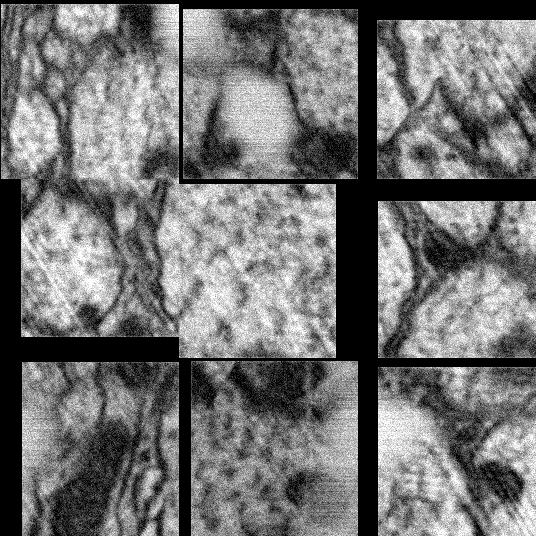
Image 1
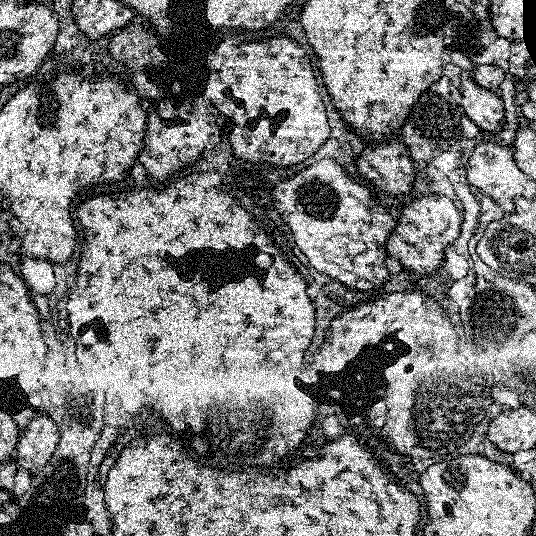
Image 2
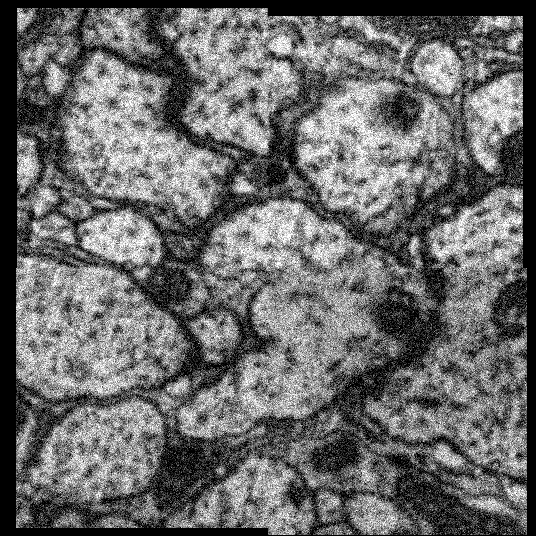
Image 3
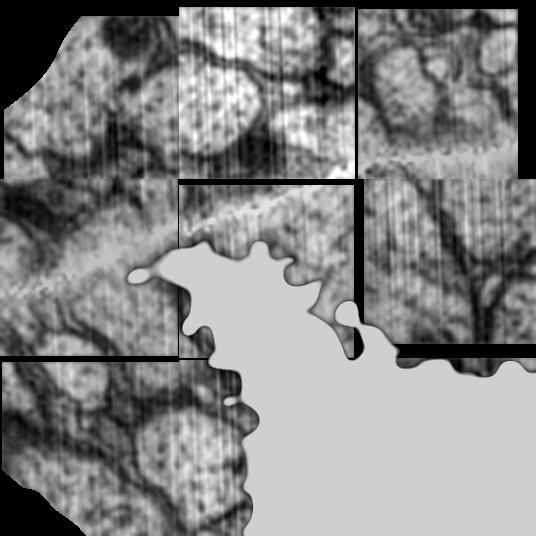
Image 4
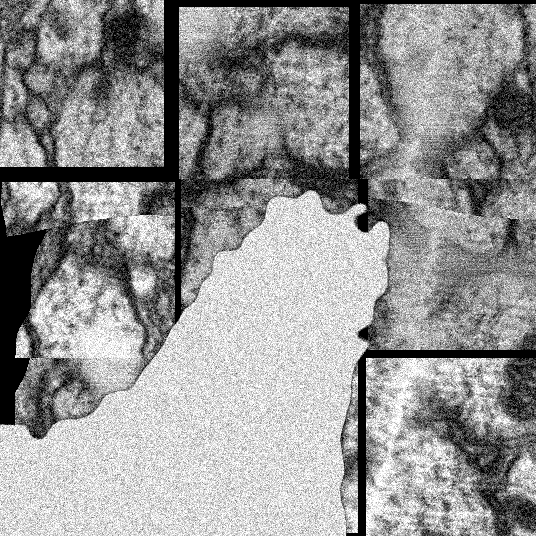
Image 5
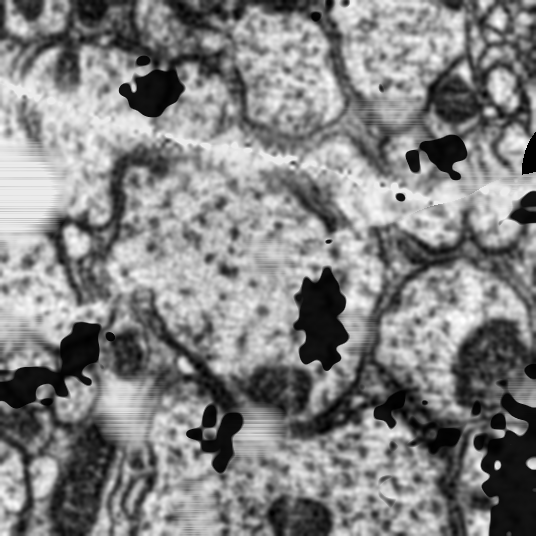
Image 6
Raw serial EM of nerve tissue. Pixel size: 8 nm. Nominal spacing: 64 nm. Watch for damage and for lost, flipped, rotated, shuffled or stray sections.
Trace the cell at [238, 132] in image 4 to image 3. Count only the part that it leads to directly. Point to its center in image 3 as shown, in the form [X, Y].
[95, 452]

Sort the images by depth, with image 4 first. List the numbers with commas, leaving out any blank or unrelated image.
4, 3, 1, 5, 6, 2

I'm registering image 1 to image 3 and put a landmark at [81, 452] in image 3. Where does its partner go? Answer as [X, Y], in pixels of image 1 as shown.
[332, 57]

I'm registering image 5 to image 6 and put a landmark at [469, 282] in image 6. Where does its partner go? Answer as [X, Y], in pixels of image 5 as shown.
[515, 288]

